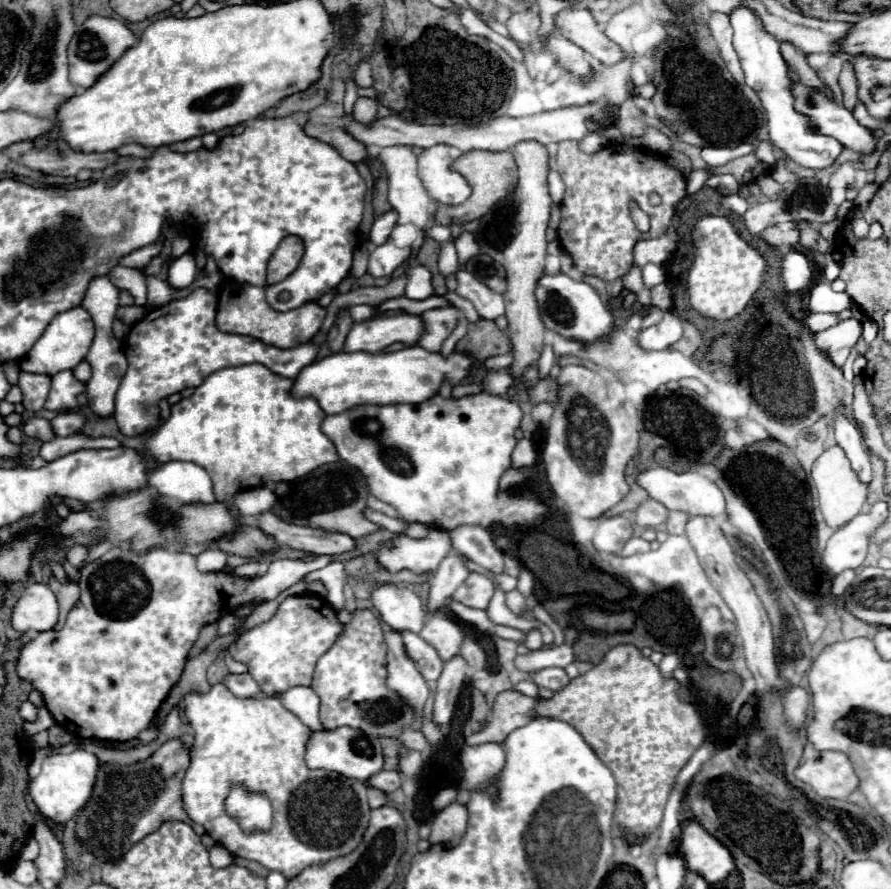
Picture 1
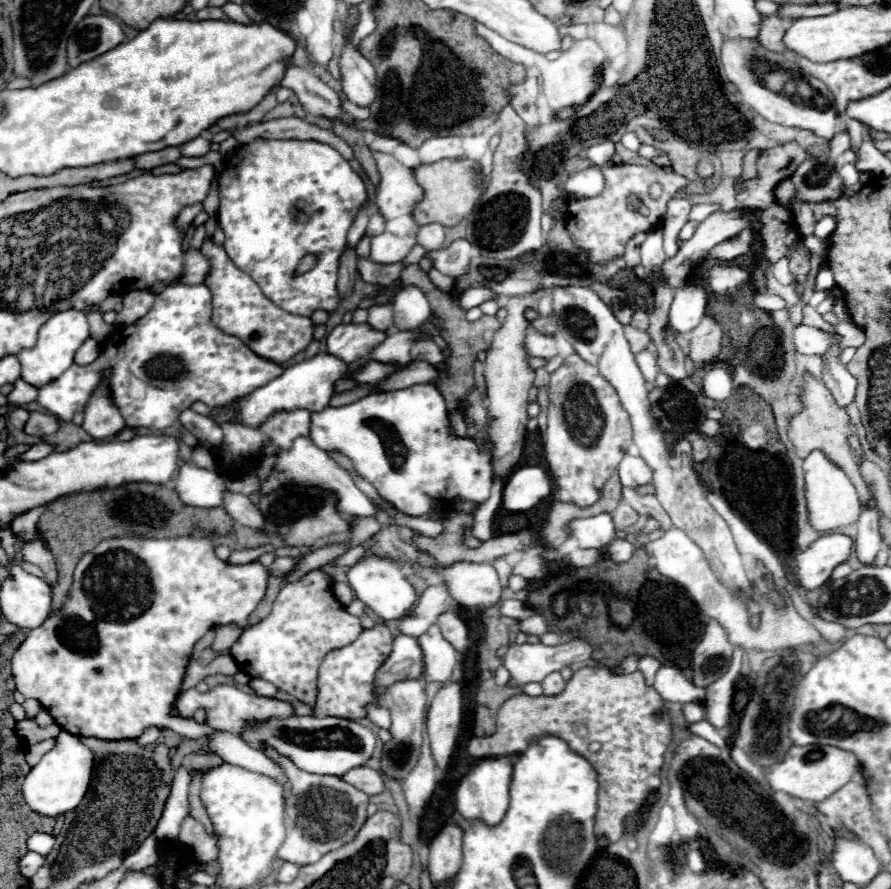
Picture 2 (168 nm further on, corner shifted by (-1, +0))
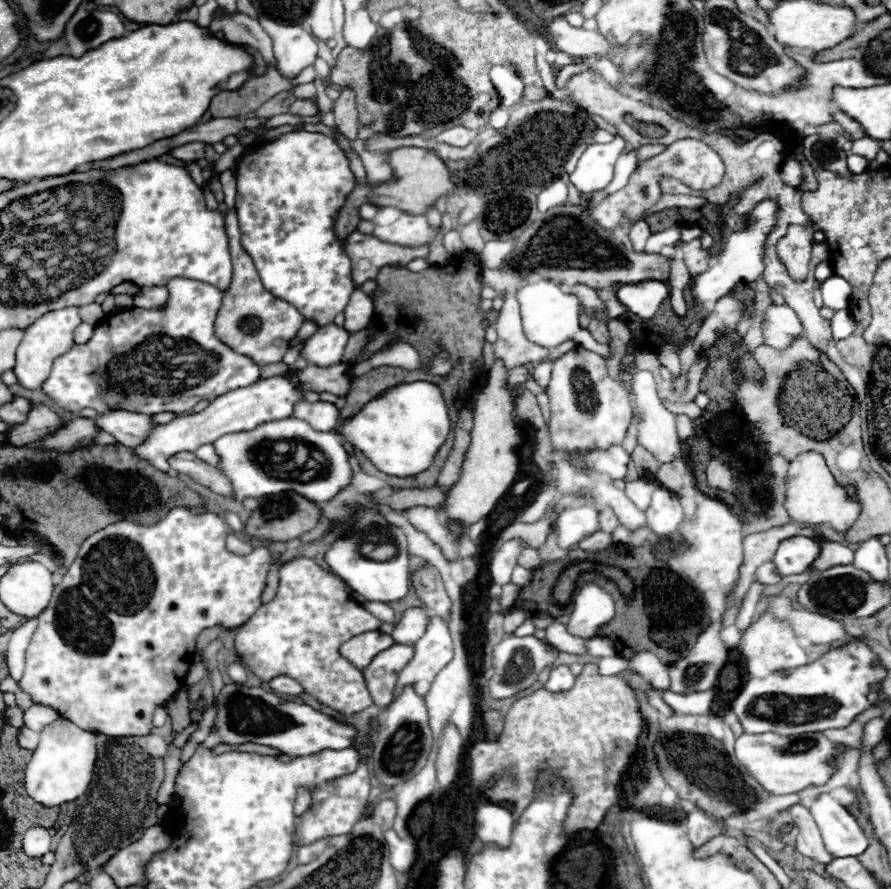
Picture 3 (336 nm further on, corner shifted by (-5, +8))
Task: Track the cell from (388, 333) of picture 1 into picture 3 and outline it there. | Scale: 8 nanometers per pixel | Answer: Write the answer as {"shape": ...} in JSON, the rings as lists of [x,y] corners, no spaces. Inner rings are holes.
{"shape":[[[336,324],[320,326],[318,332],[312,334],[310,340],[306,342],[302,356],[316,366],[338,364],[342,362],[342,352],[344,352],[348,338],[350,334],[342,326],[336,326]]]}

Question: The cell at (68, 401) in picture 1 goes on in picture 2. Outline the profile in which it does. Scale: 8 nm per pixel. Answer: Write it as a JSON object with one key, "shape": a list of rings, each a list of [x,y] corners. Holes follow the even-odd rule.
{"shape":[[[168,286],[156,296],[152,310],[144,318],[112,332],[92,364],[72,364],[62,376],[40,388],[38,404],[58,420],[70,422],[76,412],[86,408],[92,392],[104,374],[110,372],[110,394],[126,426],[164,430],[194,402],[220,408],[280,376],[280,364],[256,356],[238,338],[220,332],[212,324],[210,314],[212,292],[208,286]]]}

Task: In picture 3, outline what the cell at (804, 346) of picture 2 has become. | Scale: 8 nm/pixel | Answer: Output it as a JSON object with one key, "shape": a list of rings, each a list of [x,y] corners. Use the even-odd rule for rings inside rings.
{"shape":[[[772,304],[766,310],[766,322],[764,322],[764,336],[766,344],[778,350],[786,350],[796,338],[800,338],[804,332],[800,318],[792,308],[788,306],[776,306]]]}

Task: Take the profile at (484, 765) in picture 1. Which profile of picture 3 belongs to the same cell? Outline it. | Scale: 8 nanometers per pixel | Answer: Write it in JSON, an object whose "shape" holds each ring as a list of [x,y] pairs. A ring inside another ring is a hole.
{"shape":[[[480,796],[476,800],[474,818],[476,818],[476,834],[482,842],[500,844],[500,846],[510,844],[510,834],[512,834],[512,824],[514,824],[510,810]]]}

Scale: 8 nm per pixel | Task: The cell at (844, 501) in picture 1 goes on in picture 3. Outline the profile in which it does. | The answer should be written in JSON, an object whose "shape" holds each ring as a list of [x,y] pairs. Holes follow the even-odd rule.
{"shape":[[[804,452],[790,462],[786,508],[794,522],[800,522],[806,526],[830,524],[834,530],[840,530],[840,532],[846,532],[860,514],[856,488],[852,484],[846,484],[846,486],[840,484],[830,472],[830,468],[826,466],[824,456],[818,452]]]}

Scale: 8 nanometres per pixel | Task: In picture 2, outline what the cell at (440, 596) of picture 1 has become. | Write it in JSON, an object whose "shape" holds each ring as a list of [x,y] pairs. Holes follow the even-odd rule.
{"shape":[[[438,582],[430,588],[426,588],[426,592],[420,596],[420,600],[412,608],[412,612],[398,620],[400,634],[412,636],[412,638],[422,636],[436,622],[440,612],[448,610],[448,596],[450,594],[448,594],[448,588],[444,582]]]}

